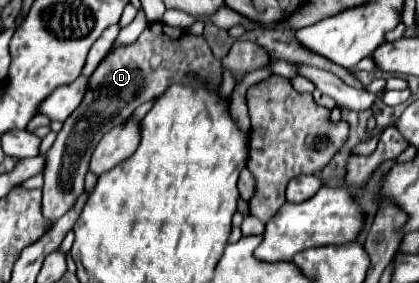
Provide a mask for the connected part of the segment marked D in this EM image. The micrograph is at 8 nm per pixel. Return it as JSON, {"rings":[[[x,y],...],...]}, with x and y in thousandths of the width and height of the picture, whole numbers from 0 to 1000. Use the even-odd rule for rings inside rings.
{"rings":[[[382,74],[358,81],[320,152],[272,166],[239,216],[229,251],[215,265],[191,378],[181,378],[181,392],[153,428],[129,512],[110,541],[100,753],[115,781],[115,809],[158,746],[167,746],[196,689],[210,576],[239,484],[248,484],[267,442],[301,428],[325,378],[387,336],[406,293],[439,286],[439,265],[453,251],[501,286],[501,300],[520,300],[530,279],[530,223],[506,194],[487,124],[458,124],[434,95],[411,95]]]}

